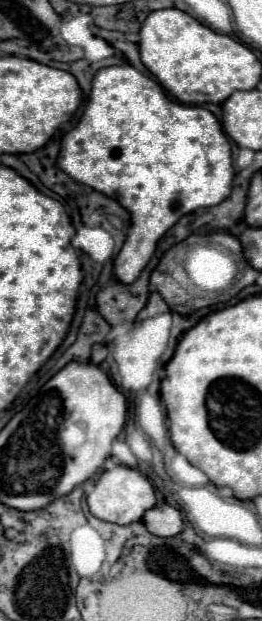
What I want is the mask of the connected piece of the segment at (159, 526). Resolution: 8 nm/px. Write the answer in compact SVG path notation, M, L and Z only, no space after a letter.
M169 504L163 506L155 506L151 510L145 512L143 516L143 524L147 526L147 530L155 536L177 536L183 530L183 520L181 520L181 512Z

